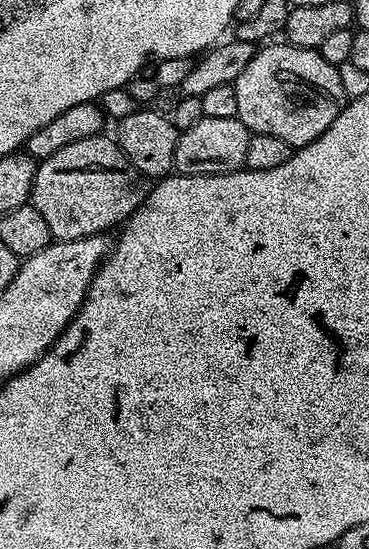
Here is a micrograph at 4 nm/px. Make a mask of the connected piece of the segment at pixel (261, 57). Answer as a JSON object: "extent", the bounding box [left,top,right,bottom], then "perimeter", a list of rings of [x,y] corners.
{"extent":[234,44,346,148],"perimeter":[[[276,44],[261,45],[250,64],[242,68],[242,76],[238,76],[234,84],[238,92],[236,117],[242,120],[242,124],[246,124],[252,134],[278,136],[278,140],[286,140],[286,144],[299,148],[318,140],[318,136],[322,136],[322,132],[326,132],[326,128],[334,124],[338,112],[346,105],[340,72],[338,67],[323,58],[319,50],[307,50],[287,44],[272,45]]]}

